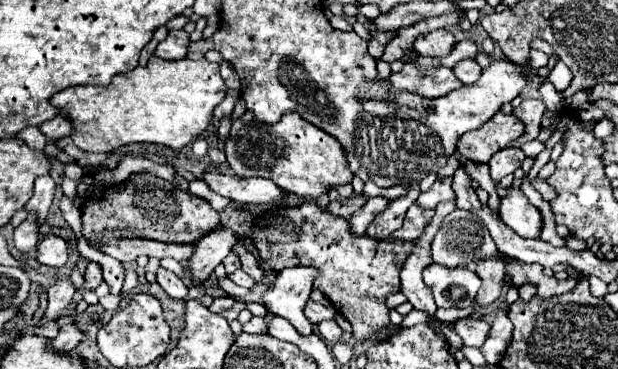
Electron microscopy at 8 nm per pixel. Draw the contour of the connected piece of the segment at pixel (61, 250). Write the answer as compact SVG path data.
M47 235L37 247L37 261L49 267L63 267L69 259L67 241L57 235Z

